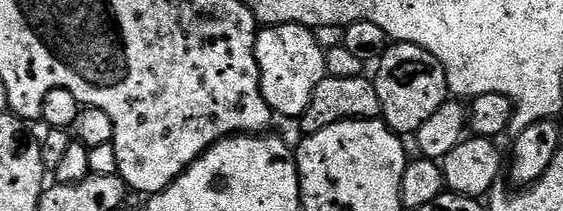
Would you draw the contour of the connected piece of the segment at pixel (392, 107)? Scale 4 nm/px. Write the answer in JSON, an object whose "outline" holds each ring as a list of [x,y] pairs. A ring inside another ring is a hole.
{"outline":[[[406,41],[390,44],[377,67],[375,84],[379,91],[381,117],[398,135],[416,135],[419,127],[423,127],[423,123],[427,123],[427,119],[431,119],[431,115],[435,115],[435,111],[439,111],[450,96],[445,68],[439,59],[435,59],[435,55],[431,55],[431,51],[418,45]]]}

